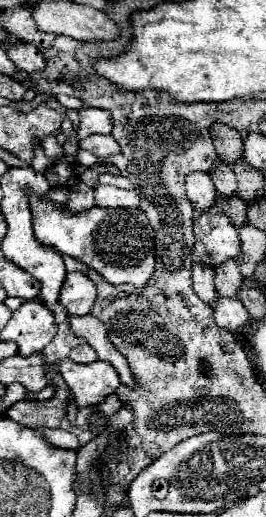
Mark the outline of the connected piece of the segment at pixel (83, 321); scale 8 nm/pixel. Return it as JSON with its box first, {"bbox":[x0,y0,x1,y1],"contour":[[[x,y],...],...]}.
{"bbox":[67,315,135,385],"contour":[[[67,315],[67,319],[69,319],[69,329],[73,331],[73,335],[79,339],[85,339],[95,349],[99,359],[109,361],[117,369],[121,383],[125,383],[125,385],[135,383],[125,357],[111,345],[111,341],[107,339],[107,329],[99,319],[95,319],[93,315],[83,315],[83,317]]]}

